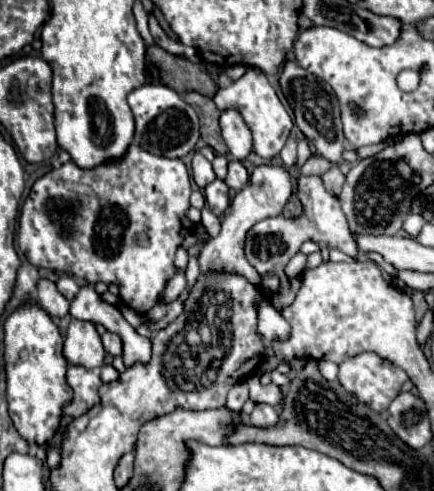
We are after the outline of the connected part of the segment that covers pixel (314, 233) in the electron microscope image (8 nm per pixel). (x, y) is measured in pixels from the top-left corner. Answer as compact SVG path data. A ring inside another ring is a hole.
M300 177L298 187L300 187L298 199L300 199L300 203L304 207L300 217L286 219L286 217L280 215L280 217L264 219L264 221L256 223L248 231L248 237L246 237L246 259L256 267L256 271L260 275L264 275L268 271L276 273L280 277L280 281L282 281L282 287L288 287L288 279L284 275L286 263L290 261L290 257L294 257L294 253L298 253L300 245L304 241L308 241L308 239L316 241L316 243L324 243L330 249L338 249L338 251L346 253L352 259L358 257L358 247L356 247L356 243L354 243L352 235L350 235L348 221L344 219L338 197L330 195L324 189L320 177Z

